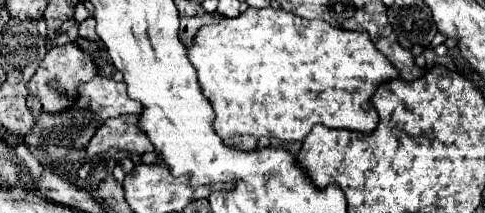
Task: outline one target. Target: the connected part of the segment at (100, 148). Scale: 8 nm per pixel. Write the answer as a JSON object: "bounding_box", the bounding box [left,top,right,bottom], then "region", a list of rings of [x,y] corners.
{"bounding_box":[87,115,155,155],"region":[[[121,115],[103,121],[99,131],[87,145],[87,155],[101,155],[111,147],[117,147],[121,151],[135,151],[141,155],[147,151],[155,151],[147,135],[139,131],[139,115]]]}

